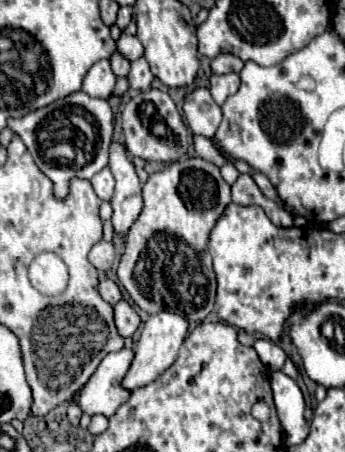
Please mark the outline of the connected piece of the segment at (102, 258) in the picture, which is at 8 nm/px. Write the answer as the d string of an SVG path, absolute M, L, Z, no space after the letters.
M100 240L92 246L90 254L88 254L88 260L100 270L100 272L106 272L112 268L112 262L114 262L114 246L112 242L106 242L106 240Z

